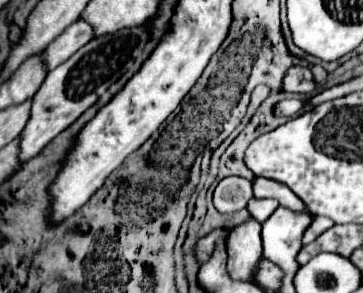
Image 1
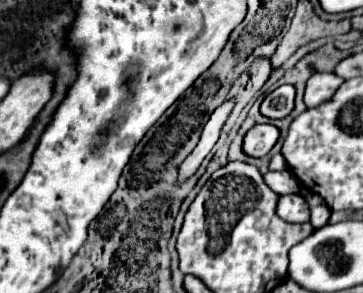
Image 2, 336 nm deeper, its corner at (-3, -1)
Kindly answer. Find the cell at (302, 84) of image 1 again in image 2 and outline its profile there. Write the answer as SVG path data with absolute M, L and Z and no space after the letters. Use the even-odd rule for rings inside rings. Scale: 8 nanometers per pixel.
M327 72L327 74L313 74L307 82L307 88L305 88L305 104L307 108L315 108L327 100L333 98L333 94L337 92L337 88L343 84L345 80L339 78L337 74L333 72Z

